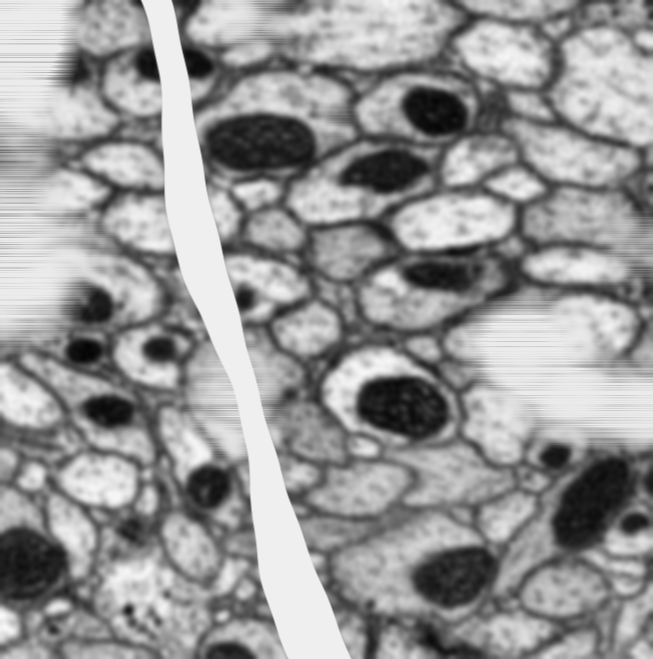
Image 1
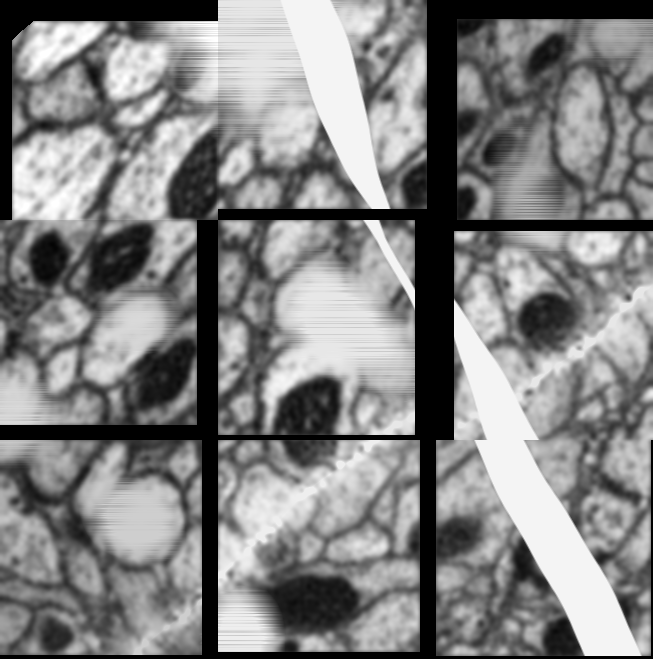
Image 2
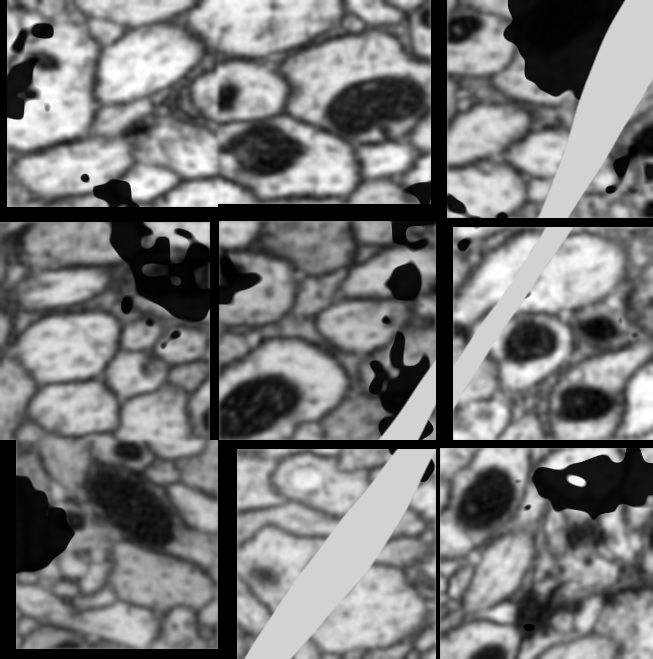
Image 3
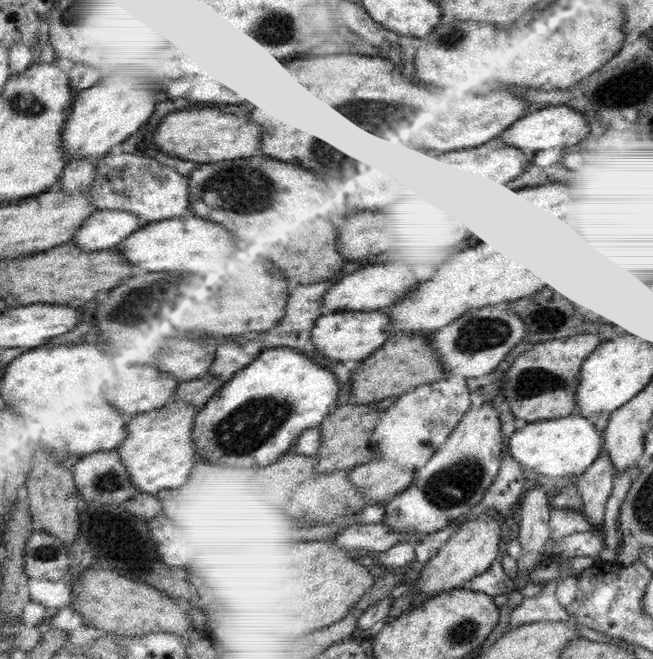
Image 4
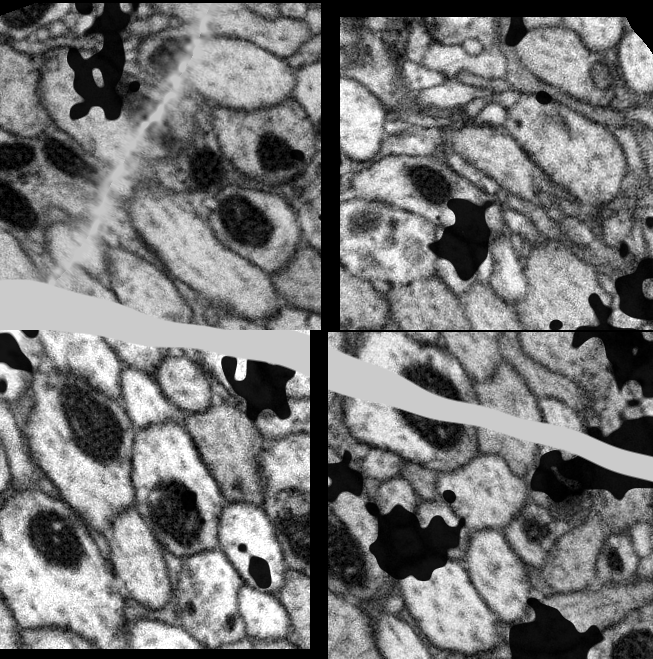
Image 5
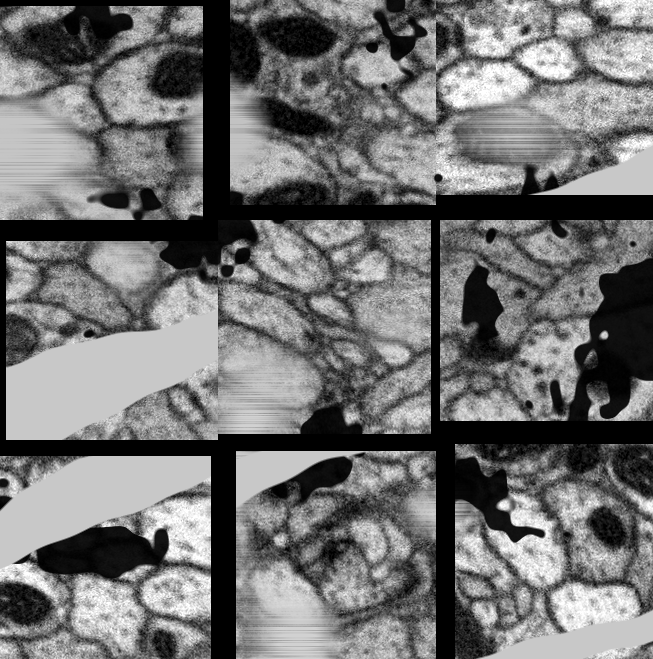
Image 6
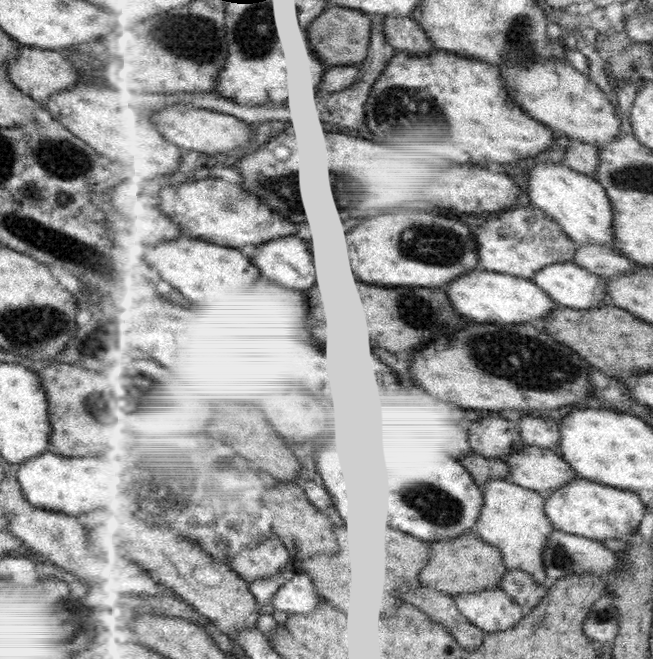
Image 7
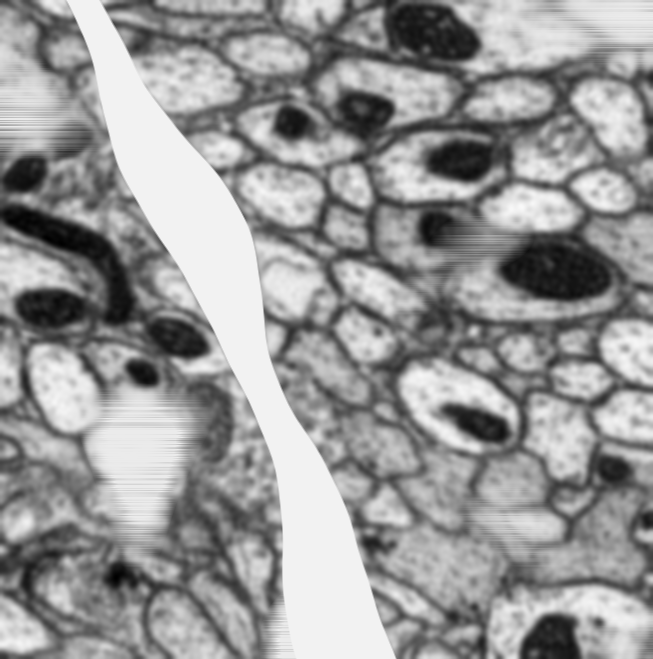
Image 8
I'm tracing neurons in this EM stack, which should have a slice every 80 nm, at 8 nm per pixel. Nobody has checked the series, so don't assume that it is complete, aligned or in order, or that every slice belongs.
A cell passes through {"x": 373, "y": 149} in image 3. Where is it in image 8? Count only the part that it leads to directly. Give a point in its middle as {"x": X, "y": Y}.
{"x": 351, "y": 184}

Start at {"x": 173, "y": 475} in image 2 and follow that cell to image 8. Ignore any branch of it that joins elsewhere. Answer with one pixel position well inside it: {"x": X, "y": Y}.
{"x": 576, "y": 342}

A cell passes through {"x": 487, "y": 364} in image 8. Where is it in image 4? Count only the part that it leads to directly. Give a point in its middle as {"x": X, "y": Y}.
{"x": 229, "y": 359}

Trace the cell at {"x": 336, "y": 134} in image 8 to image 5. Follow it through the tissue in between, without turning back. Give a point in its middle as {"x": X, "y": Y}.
{"x": 73, "y": 342}

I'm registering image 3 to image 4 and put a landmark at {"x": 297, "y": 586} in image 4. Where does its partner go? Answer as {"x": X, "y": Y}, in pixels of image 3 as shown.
{"x": 349, "y": 604}

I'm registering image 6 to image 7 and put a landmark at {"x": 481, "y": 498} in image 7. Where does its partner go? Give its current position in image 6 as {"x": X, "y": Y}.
{"x": 78, "y": 595}

